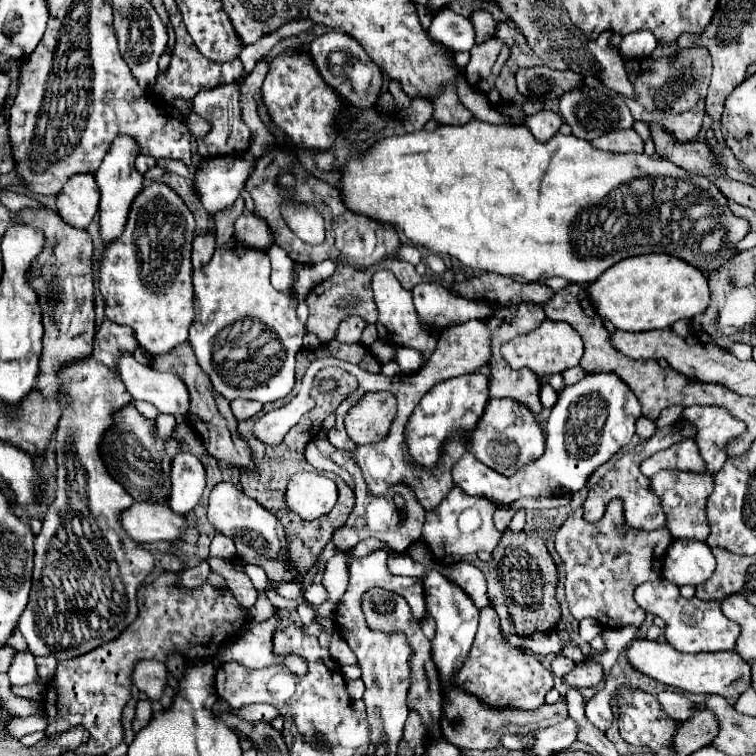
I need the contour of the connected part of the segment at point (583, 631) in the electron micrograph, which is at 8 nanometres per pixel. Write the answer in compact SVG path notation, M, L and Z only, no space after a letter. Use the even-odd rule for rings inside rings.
M583 619L581 623L579 623L579 635L581 635L581 639L583 641L591 641L593 637L597 637L601 633L601 625L599 623L595 623L595 619Z

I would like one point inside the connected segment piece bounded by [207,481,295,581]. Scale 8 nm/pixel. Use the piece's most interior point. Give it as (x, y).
(259, 538)

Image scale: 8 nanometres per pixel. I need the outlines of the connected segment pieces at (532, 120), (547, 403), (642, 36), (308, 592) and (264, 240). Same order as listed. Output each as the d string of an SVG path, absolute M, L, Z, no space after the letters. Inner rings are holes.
M545 109L535 115L525 117L525 121L523 121L523 125L533 133L533 137L537 141L549 141L553 135L559 133L561 123L563 123L561 115L557 115L553 111L545 111Z
M543 385L541 387L541 403L543 407L553 407L557 401L557 391L551 385Z
M637 31L637 33L623 37L619 45L619 53L625 61L647 59L653 55L655 47L657 47L657 39L651 35L651 31Z
M313 583L305 590L305 598L312 604L321 604L327 600L328 593L322 583Z
M241 215L233 223L233 237L245 247L265 251L273 245L271 229L257 215Z

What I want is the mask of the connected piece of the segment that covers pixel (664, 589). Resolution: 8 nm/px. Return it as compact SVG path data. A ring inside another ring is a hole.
M657 579L639 585L635 589L635 601L647 613L659 615L665 621L665 641L677 651L701 653L701 651L735 649L735 639L739 637L739 625L723 615L719 601L701 601L697 597L683 599L679 595L679 589L673 583L667 583L667 579Z

